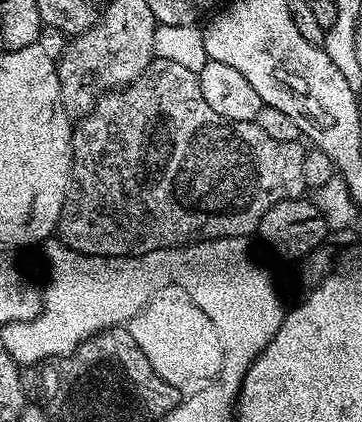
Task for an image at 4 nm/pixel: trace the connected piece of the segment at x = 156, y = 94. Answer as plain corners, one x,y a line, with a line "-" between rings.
157,58
151,60
150,64
144,70
144,74
140,74
140,78
136,78
132,83
126,85
121,90
110,90
105,94
97,97
96,103
89,112
81,117
82,125
75,127
72,132
72,159
70,161
70,182
66,190
66,201
62,207
62,218
60,221
60,236
62,232
61,243
69,248
71,252
80,252
84,256
120,256
123,258
131,255
130,248
126,245
126,231
135,232
138,236
143,236
146,240
154,240
153,247
158,250
174,250
179,246
190,246
198,241
209,242
211,240
221,240
223,238
235,238
234,236
242,236
245,232
253,233
257,224
262,217
263,212
271,208
276,202
281,200
293,200
301,197
304,192
302,175
304,174
304,148
298,140
292,142
276,142
276,138
268,138
268,134
264,134
264,130
260,130
260,126
254,120
229,120
220,114
216,114
216,110
212,110
212,106
208,106
208,102
204,98
204,90
200,90
200,82
198,81
198,73
188,70
188,66
179,66
176,62
168,62
167,60
159,60

